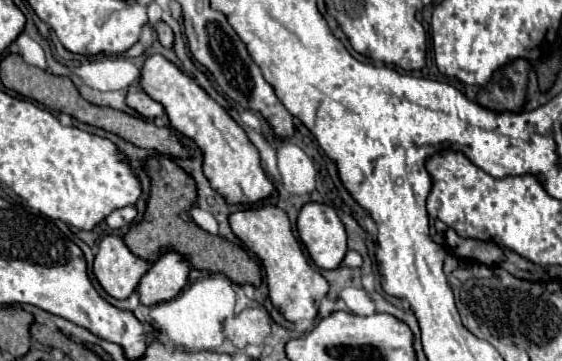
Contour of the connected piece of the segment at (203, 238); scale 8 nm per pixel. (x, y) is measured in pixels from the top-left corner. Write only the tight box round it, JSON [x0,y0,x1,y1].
[123,155,261,285]

